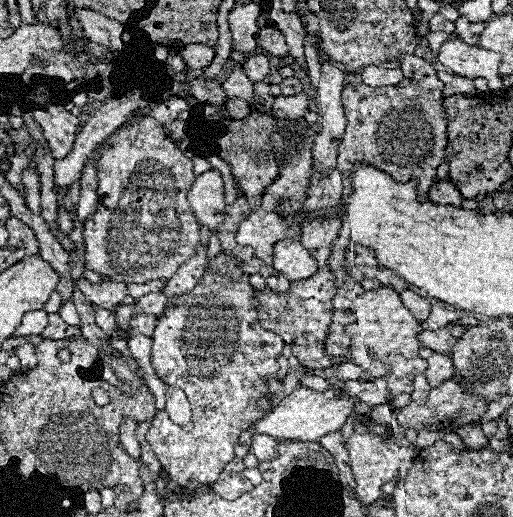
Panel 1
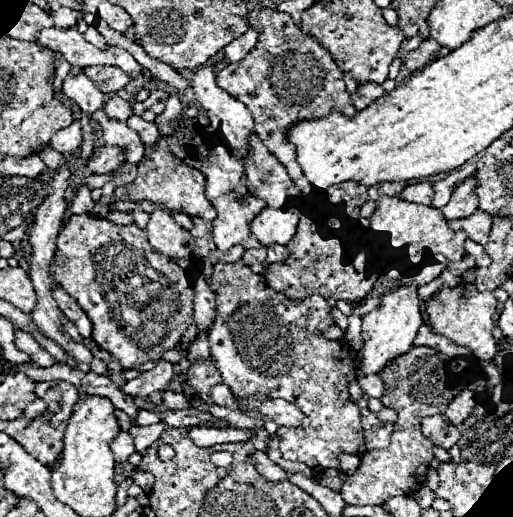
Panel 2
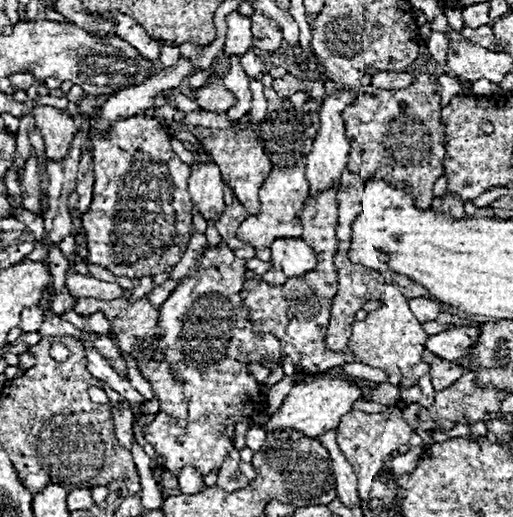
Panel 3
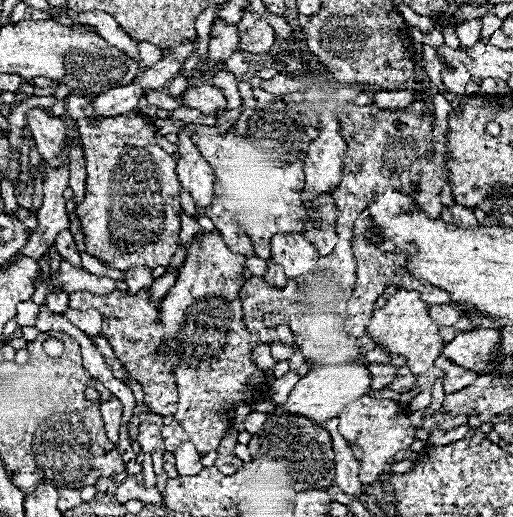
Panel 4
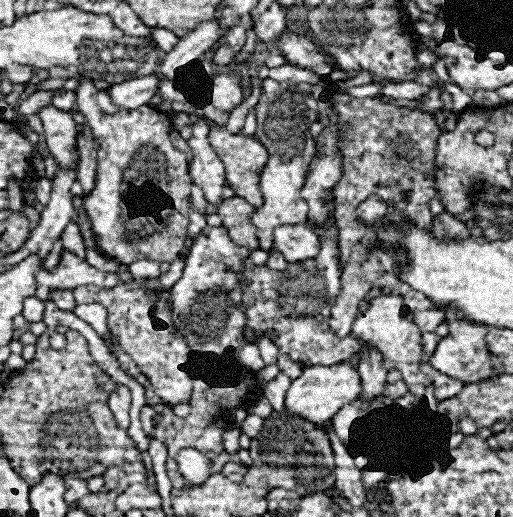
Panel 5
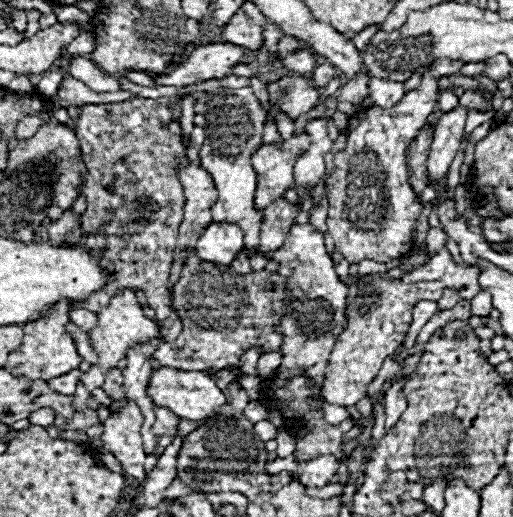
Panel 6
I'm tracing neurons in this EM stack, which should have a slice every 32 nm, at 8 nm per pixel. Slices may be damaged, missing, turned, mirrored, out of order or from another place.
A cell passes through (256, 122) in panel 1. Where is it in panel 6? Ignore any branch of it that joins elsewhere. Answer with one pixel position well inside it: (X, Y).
(273, 163)

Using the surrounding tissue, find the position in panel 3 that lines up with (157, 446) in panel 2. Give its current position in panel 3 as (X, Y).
(57, 343)

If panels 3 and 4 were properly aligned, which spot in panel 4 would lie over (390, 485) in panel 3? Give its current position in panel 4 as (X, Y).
(389, 490)

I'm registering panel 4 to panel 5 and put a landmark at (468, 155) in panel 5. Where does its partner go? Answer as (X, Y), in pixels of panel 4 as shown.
(475, 147)

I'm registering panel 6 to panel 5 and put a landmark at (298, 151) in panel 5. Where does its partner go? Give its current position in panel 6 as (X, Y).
(218, 153)

